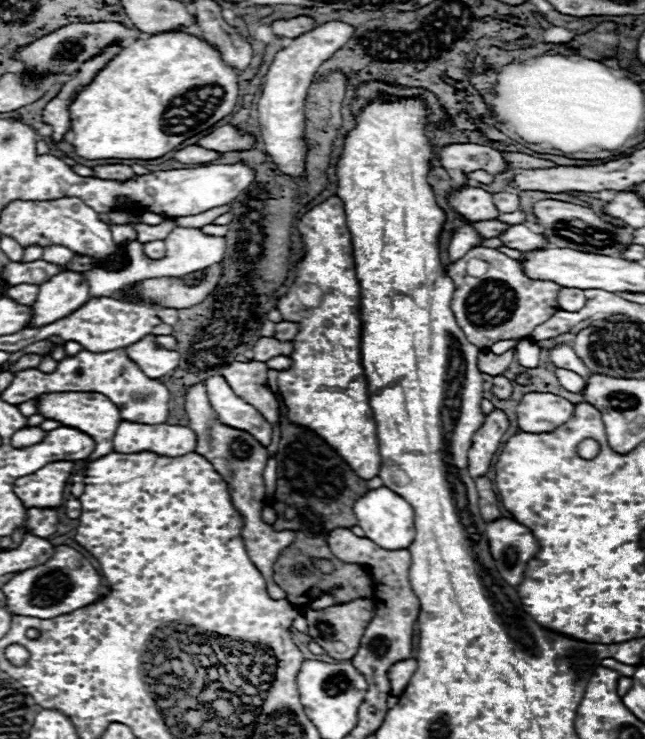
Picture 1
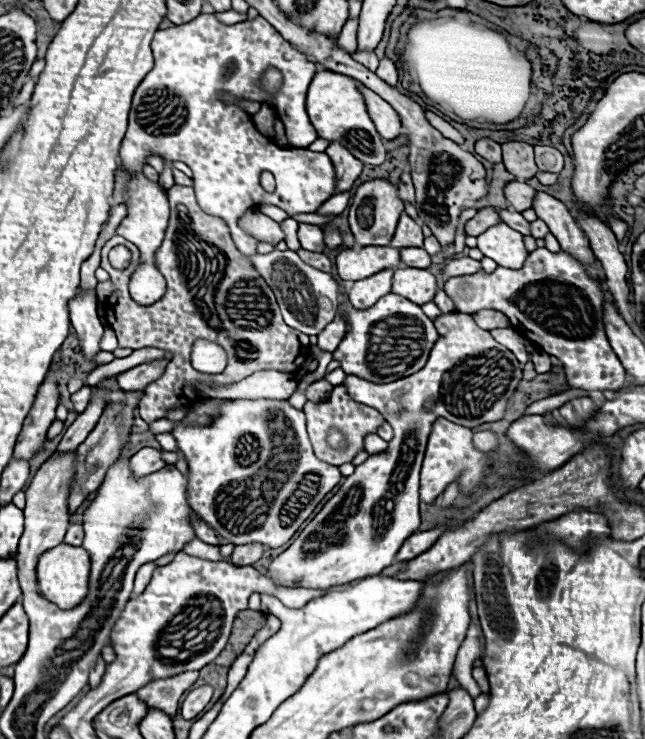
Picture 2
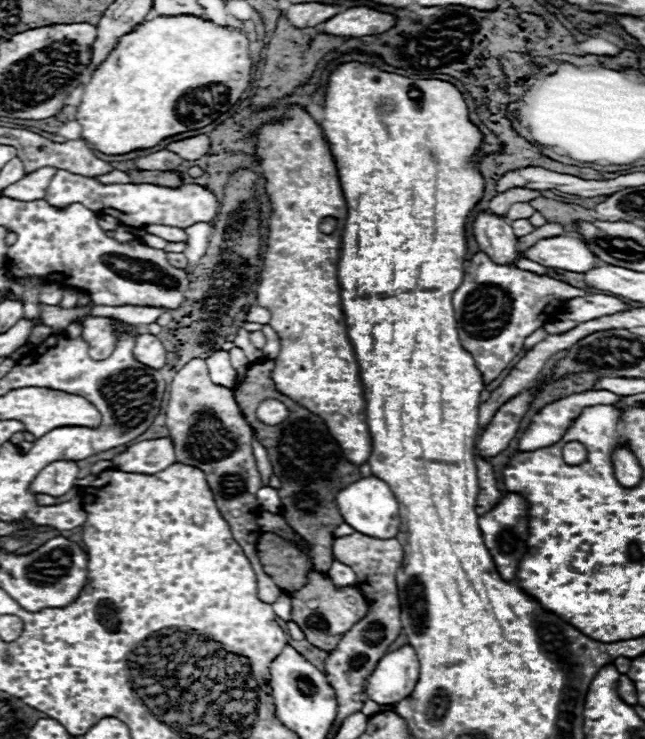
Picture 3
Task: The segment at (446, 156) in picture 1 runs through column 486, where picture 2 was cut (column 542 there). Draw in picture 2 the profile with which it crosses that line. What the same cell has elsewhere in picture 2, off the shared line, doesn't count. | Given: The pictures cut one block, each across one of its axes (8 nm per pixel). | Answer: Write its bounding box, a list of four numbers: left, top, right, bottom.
[536,146,564,172]

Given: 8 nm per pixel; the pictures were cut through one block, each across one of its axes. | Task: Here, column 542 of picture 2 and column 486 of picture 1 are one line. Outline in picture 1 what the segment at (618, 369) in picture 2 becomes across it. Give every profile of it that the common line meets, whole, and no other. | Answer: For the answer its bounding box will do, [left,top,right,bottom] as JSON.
[448,248,560,350]

